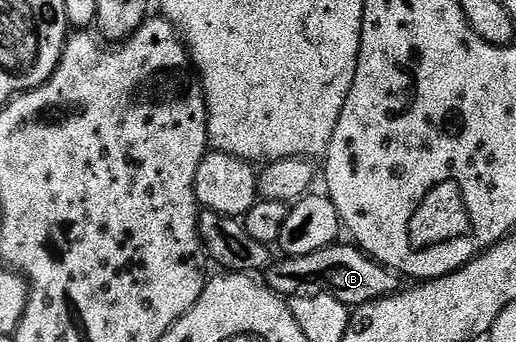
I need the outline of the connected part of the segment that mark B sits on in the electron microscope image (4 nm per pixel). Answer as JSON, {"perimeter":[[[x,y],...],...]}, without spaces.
{"perimeter":[[[344,243],[329,244],[327,248],[314,254],[280,258],[269,264],[262,273],[265,286],[272,291],[269,293],[280,298],[330,294],[330,298],[338,298],[338,302],[342,302],[350,310],[355,310],[371,300],[380,300],[383,296],[401,291],[402,284],[399,284],[401,281],[397,273],[361,252],[355,243]]]}

